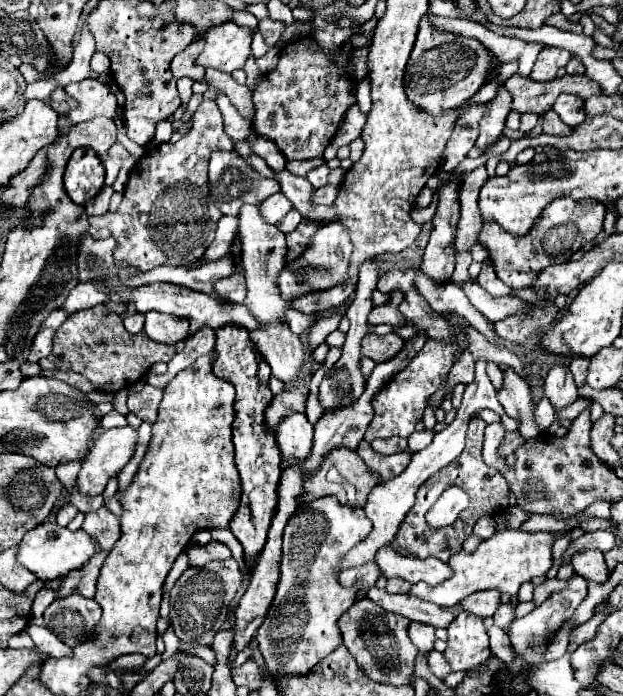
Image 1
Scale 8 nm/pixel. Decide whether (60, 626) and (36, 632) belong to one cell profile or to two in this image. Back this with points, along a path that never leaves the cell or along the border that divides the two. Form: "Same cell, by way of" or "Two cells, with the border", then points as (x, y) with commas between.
Two cells, with the border (45, 627), (47, 627), (53, 634), (55, 634), (55, 636), (57, 636), (57, 638), (59, 638), (61, 642), (64, 642), (67, 646), (72, 647)

